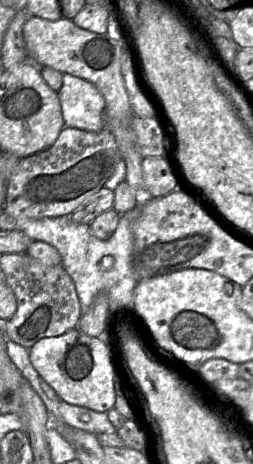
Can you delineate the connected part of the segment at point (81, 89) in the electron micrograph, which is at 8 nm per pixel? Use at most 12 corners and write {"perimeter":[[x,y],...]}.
{"perimeter":[[63,73],[65,126],[105,127],[105,100],[91,82]]}

